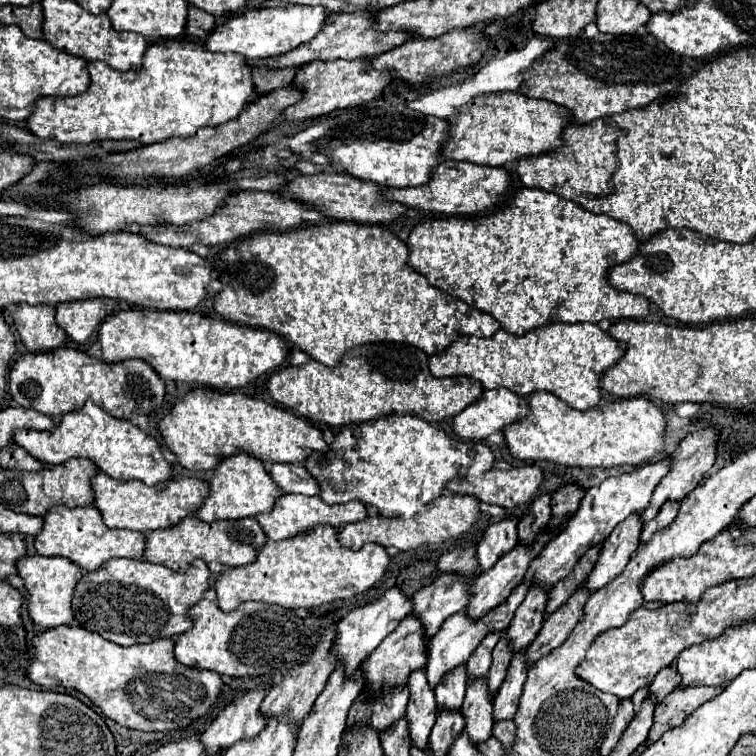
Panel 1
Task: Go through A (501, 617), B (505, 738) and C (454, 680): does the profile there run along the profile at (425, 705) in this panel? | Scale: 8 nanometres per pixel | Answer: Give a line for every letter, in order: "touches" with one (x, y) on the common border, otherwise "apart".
A: touches (426, 679)
B: apart
C: touches (435, 700)

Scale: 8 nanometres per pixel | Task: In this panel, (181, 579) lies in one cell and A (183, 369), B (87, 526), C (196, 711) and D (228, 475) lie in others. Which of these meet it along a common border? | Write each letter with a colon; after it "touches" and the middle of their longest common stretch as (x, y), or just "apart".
A: apart
B: touches (113, 558)
C: touches (118, 643)
D: apart

